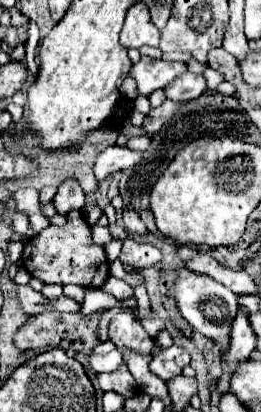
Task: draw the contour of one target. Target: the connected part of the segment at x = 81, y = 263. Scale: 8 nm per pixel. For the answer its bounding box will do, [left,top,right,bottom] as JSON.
[22,211,110,287]

